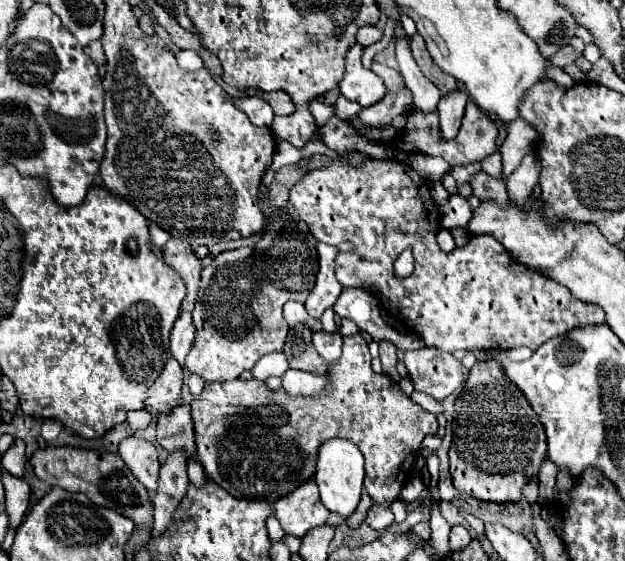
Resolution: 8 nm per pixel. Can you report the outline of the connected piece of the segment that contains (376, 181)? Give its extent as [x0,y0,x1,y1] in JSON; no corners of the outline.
[291,159,605,351]

